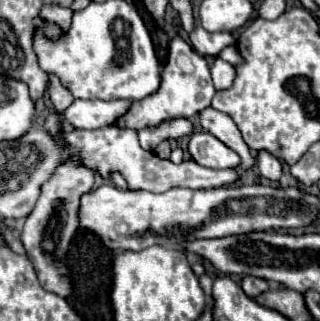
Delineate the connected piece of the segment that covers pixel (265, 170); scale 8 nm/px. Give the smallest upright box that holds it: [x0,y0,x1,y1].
[257,152,281,182]

